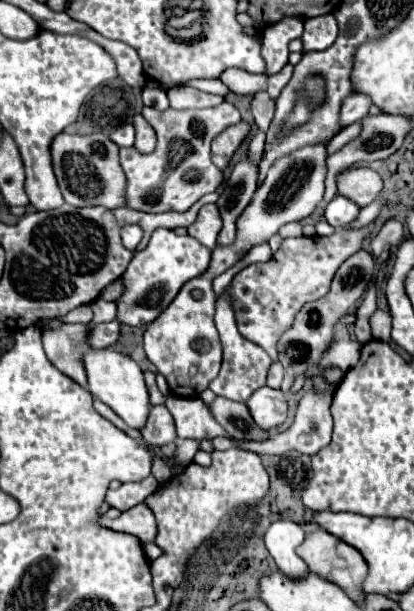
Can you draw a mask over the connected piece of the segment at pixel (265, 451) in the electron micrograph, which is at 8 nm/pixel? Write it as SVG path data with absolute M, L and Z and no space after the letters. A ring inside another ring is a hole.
M308 391L300 403L298 403L298 411L296 411L296 421L292 423L290 429L286 429L284 433L278 433L266 441L244 441L237 442L236 445L244 449L250 447L250 451L258 453L258 455L282 455L286 451L296 449L298 453L306 453L306 455L314 455L320 449L324 449L330 443L332 437L332 415L330 415L330 395L316 395L312 391Z

